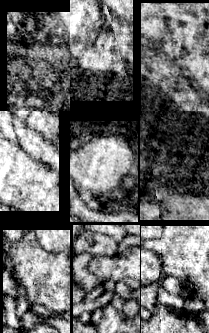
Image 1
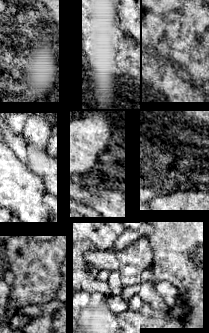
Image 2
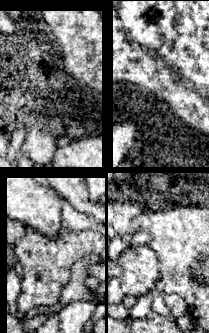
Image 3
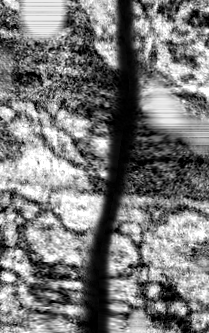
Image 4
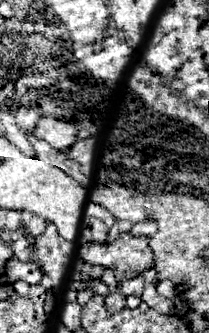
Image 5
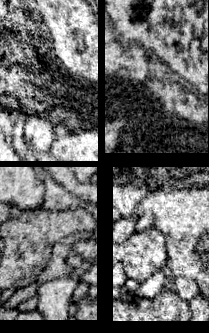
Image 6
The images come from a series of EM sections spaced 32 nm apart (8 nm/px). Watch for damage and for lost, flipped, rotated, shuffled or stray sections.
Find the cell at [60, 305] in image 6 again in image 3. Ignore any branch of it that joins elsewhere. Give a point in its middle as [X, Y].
[73, 319]

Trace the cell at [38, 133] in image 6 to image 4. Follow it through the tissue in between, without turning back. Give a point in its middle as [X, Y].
[77, 125]

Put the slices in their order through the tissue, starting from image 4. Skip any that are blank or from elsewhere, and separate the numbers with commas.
4, 1, 5, 2, 3, 6

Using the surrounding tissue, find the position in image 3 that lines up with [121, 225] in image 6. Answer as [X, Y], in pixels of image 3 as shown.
[115, 244]

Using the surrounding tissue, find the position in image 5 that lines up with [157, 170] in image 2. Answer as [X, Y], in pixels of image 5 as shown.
[127, 170]

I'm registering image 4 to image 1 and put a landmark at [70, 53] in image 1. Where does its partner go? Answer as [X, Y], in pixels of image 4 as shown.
[95, 53]

